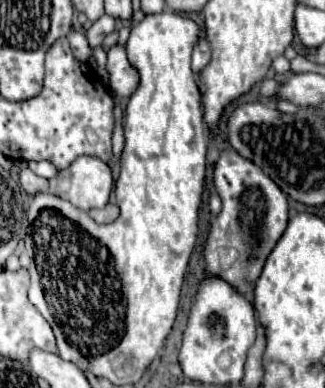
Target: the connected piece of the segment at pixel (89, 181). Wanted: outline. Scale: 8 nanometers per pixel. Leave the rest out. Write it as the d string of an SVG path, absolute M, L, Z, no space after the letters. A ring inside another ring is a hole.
M94 156L76 158L66 170L50 180L50 194L56 194L82 210L104 208L112 188L112 168Z

